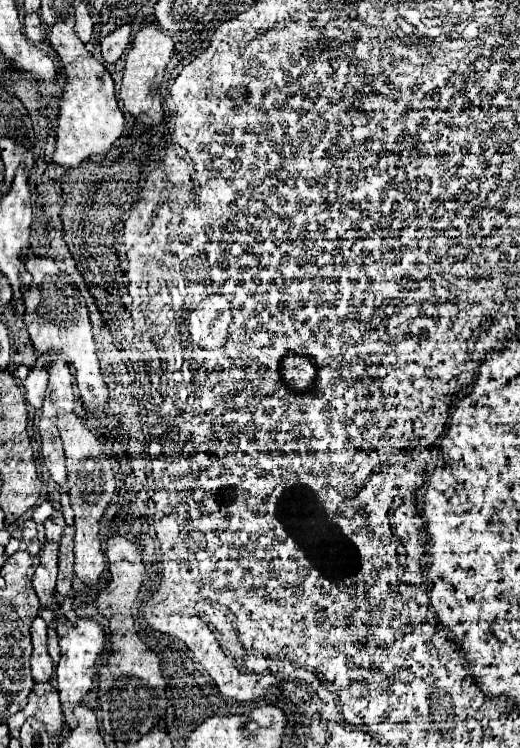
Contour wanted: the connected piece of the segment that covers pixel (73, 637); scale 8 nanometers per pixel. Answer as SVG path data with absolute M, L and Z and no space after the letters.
M56 614L54 628L56 628L56 634L58 634L58 644L60 644L60 662L56 666L58 694L60 694L60 702L62 702L62 710L64 710L68 726L76 728L76 720L72 718L72 710L74 710L76 704L82 702L82 698L90 692L90 688L94 684L96 658L106 648L106 634L96 620L82 618L76 624L70 624L70 622L64 622L62 614Z

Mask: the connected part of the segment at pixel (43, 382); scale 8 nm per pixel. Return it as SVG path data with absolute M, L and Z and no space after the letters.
M30 368L28 372L28 378L24 380L24 388L26 388L26 398L28 402L40 410L42 408L42 400L44 400L44 392L46 392L46 386L48 386L48 372L44 368Z

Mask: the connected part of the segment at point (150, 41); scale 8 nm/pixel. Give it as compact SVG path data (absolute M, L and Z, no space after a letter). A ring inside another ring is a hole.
M148 24L136 32L134 42L126 54L120 98L126 112L134 118L140 118L140 122L146 122L146 124L160 122L160 102L162 102L160 86L164 80L164 66L168 66L170 56L172 56L172 40L158 26Z

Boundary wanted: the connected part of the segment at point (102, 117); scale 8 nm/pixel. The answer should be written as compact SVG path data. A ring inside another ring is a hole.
M74 18L56 22L50 28L50 46L56 50L62 70L66 74L66 86L60 98L60 114L56 126L56 150L54 162L66 168L78 166L92 154L106 152L124 130L124 114L118 108L114 96L114 82L108 70L84 48L82 40L74 34Z

